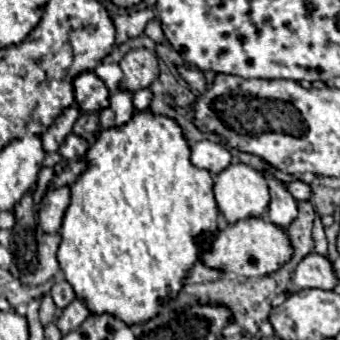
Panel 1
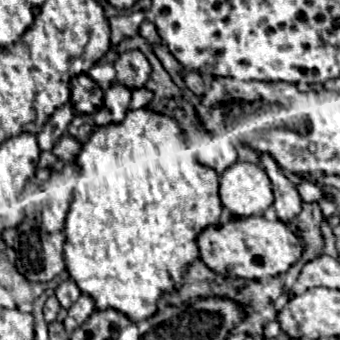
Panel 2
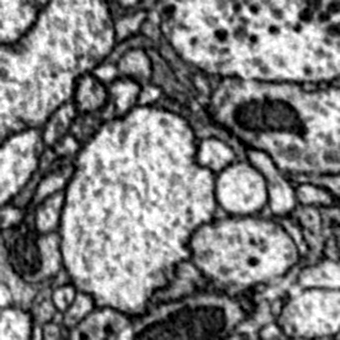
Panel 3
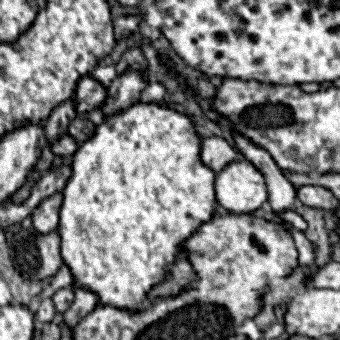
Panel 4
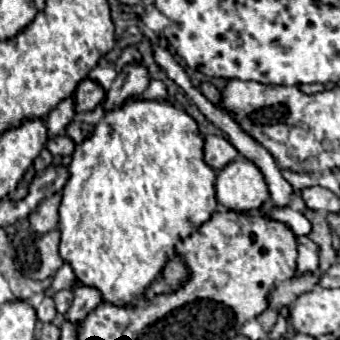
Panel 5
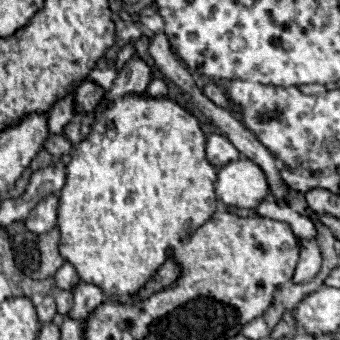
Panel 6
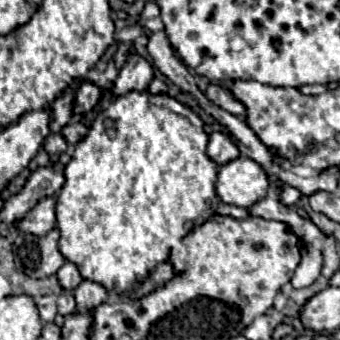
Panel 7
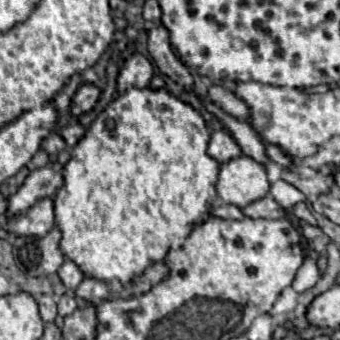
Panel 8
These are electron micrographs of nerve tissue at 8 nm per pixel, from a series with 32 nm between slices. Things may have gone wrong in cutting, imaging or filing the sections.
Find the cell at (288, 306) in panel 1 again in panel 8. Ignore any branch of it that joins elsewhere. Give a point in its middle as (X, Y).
(339, 305)

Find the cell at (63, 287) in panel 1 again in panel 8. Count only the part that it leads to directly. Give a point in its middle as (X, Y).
(67, 305)

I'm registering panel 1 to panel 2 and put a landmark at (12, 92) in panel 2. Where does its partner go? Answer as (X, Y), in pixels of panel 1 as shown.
(16, 91)

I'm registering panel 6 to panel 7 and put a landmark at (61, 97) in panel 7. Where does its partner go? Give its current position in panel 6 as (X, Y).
(61, 97)

